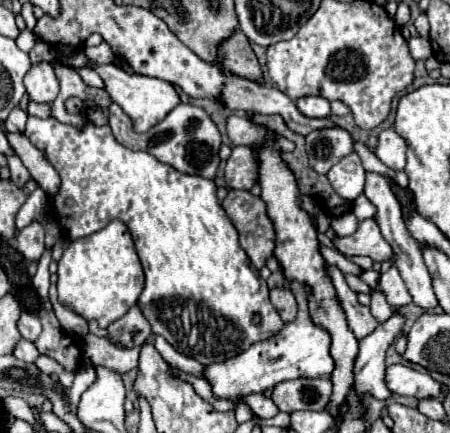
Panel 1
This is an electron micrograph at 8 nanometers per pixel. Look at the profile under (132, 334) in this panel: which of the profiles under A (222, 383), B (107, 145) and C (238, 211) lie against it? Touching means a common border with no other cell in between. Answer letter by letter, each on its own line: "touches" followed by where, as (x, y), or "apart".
A: apart
B: touches (145, 318)
C: apart

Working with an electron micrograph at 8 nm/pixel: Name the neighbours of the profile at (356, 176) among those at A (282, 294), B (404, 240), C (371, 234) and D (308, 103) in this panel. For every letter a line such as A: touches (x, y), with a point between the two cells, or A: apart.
A: apart
B: touches (364, 181)
C: apart
D: apart

